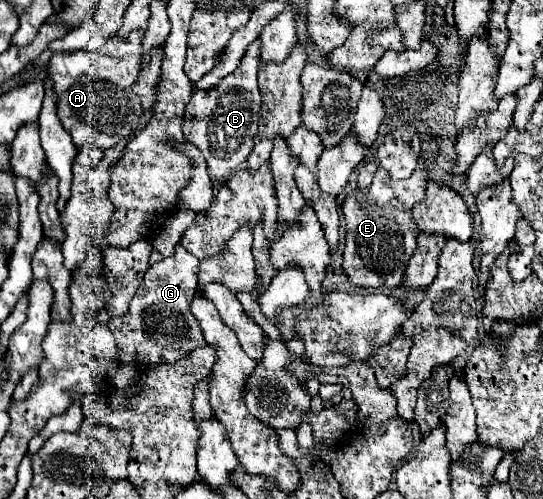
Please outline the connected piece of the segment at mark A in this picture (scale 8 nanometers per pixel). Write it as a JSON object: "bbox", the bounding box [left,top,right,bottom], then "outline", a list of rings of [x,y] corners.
{"bbox":[47,33,143,151],"outline":[[[141,33],[129,37],[111,37],[97,51],[75,51],[71,55],[55,53],[47,65],[47,77],[53,81],[57,95],[57,117],[71,135],[77,149],[97,145],[101,151],[115,147],[135,131],[143,117],[141,99],[133,93],[133,85],[141,73]]]}

